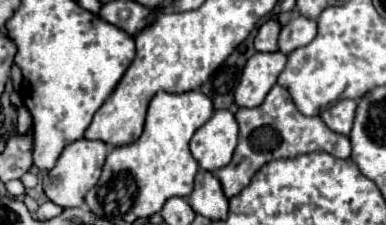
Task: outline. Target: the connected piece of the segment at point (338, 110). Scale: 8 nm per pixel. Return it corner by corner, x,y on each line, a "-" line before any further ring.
342,99
342,101
334,103
332,107
328,107
320,117
332,131
348,135
352,129
354,111
356,111
356,101
354,99

